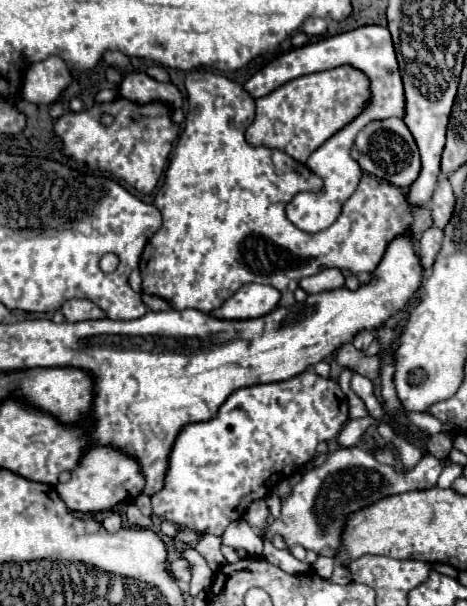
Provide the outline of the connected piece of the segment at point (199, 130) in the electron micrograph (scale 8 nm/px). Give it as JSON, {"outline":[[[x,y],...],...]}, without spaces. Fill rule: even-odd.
{"outline":[[[195,70],[187,75],[185,87],[189,101],[185,127],[175,145],[165,181],[153,201],[163,215],[163,223],[161,229],[151,237],[151,247],[147,243],[141,257],[143,293],[165,299],[173,309],[213,311],[219,309],[241,285],[263,283],[279,289],[281,295],[285,295],[285,305],[293,305],[293,293],[303,277],[319,273],[325,267],[335,267],[349,271],[359,279],[361,285],[365,285],[373,279],[375,267],[395,237],[407,233],[417,245],[421,233],[433,225],[427,207],[409,205],[399,187],[363,173],[355,193],[345,201],[331,227],[317,233],[297,229],[287,219],[285,207],[297,193],[321,191],[321,177],[311,173],[307,165],[295,161],[283,151],[251,147],[245,141],[245,129],[251,125],[255,115],[255,101],[239,83],[233,83],[231,79],[225,79],[222,74],[210,70]]]}

